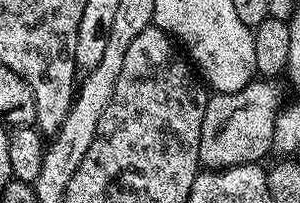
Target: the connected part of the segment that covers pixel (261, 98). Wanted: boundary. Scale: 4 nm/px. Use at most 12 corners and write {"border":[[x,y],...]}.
{"border":[[276,83],[208,97],[198,154],[206,169],[270,155],[283,100]]}

